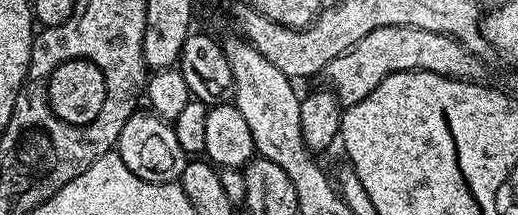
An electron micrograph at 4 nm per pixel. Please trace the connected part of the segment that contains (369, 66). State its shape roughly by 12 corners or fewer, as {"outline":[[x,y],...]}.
{"outline":[[381,26],[321,76],[344,109],[389,74],[482,81],[484,61],[451,36]]}

